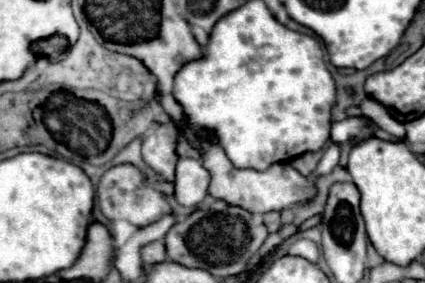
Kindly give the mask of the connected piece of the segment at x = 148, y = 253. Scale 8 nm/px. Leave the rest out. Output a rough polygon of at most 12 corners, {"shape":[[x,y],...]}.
{"shape":[[164,241],[148,243],[142,249],[146,265],[166,261]]}

